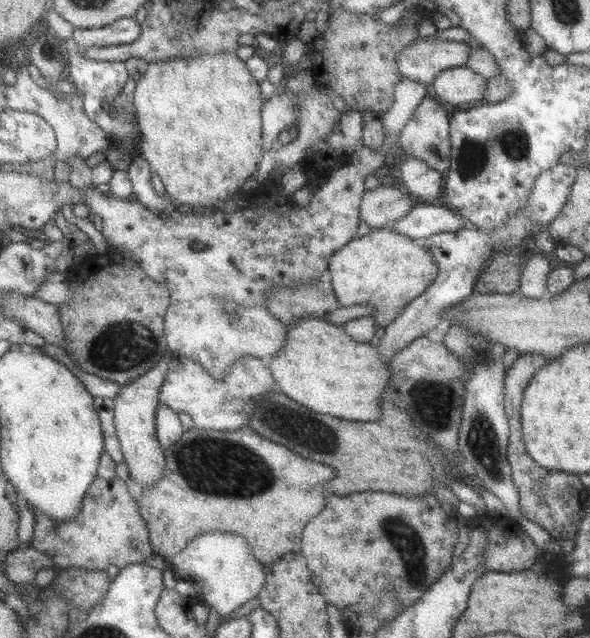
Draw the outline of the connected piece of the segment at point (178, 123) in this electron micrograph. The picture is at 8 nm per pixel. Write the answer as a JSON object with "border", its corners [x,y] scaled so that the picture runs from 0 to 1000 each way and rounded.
{"border":[[[329,80],[329,85],[293,86],[286,92],[249,99],[247,113],[229,129],[224,154],[224,168],[227,169],[237,212],[237,243],[251,254],[254,268],[269,276],[278,292],[280,306],[297,321],[320,320],[320,323],[331,323],[339,329],[358,328],[359,320],[364,320],[364,317],[390,313],[395,304],[408,299],[408,288],[434,268],[436,252],[444,240],[441,169],[447,158],[439,146],[437,129],[425,119],[415,99],[400,89],[395,82],[373,82],[371,85],[354,86]]]}

